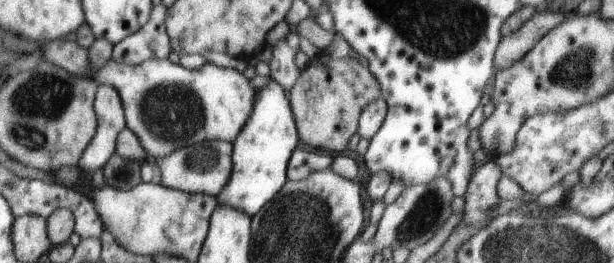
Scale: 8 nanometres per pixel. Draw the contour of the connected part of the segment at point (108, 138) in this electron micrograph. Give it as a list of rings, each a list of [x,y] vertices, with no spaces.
[[[99,86],[95,95],[94,112],[97,120],[96,134],[78,162],[84,178],[90,179],[98,169],[104,168],[110,156],[116,153],[116,142],[126,127],[119,93],[112,86]]]

